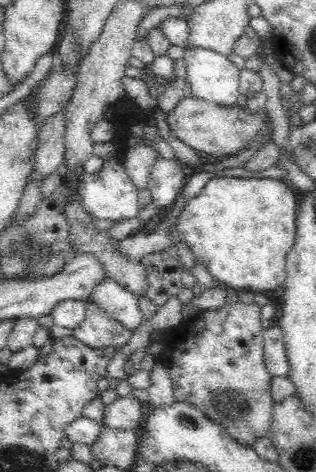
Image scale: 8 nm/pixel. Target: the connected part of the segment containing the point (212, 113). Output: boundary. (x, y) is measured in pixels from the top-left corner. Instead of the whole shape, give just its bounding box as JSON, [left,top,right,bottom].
[161,97,262,158]

